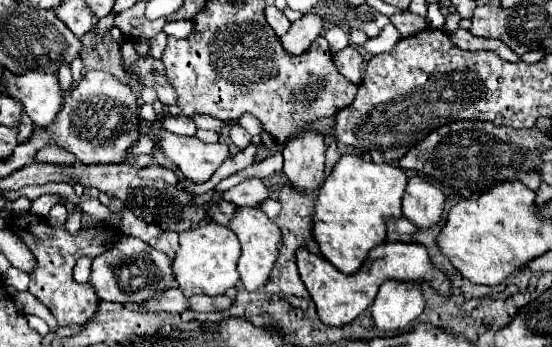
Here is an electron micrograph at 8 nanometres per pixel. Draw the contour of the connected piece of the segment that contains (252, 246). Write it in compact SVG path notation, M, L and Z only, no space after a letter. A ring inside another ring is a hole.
M241 207L229 227L239 237L243 249L237 265L241 281L247 291L259 291L271 281L271 271L275 267L279 245L281 245L281 231L261 209L251 209L251 207Z

